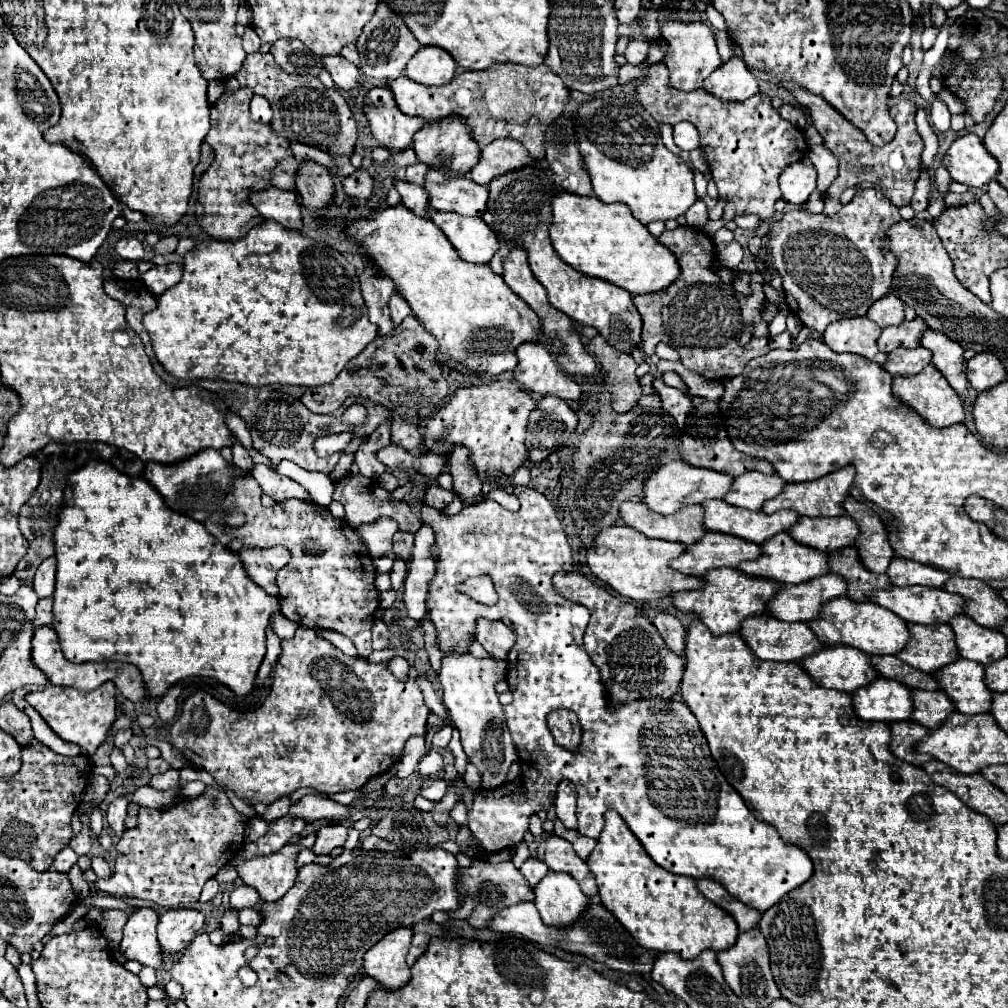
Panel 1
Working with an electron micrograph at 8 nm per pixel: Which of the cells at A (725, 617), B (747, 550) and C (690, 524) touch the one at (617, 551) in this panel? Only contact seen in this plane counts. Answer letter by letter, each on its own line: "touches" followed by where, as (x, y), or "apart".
A: touches (691, 589)
B: touches (678, 570)
C: touches (651, 537)

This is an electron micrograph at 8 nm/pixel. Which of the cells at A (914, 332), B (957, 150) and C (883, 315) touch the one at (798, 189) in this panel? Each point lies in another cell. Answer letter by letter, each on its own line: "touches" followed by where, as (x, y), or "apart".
A: apart
B: apart
C: apart

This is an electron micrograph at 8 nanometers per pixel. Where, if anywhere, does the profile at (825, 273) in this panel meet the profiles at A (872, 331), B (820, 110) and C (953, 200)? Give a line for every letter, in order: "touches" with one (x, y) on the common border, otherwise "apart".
A: touches (842, 318)
B: touches (887, 199)
C: apart

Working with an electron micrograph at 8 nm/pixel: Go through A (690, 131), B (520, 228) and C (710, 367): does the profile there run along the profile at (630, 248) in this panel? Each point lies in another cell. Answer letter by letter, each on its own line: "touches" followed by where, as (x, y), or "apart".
A: apart
B: touches (572, 266)
C: touches (677, 266)

